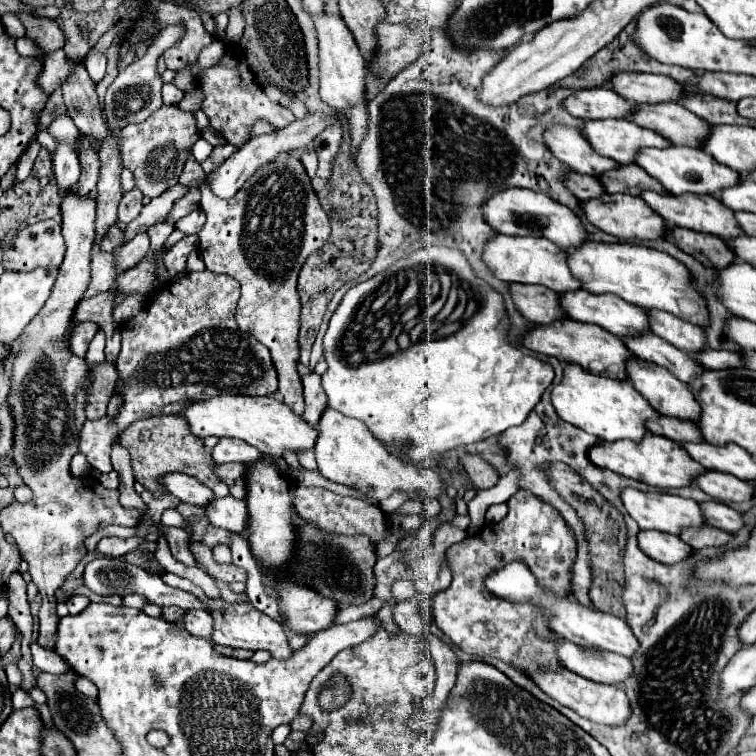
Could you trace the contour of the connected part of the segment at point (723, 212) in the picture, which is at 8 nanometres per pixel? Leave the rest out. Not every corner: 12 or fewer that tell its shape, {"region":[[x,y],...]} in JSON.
{"region":[[712,195],[640,197],[672,227],[740,235],[732,209]]}

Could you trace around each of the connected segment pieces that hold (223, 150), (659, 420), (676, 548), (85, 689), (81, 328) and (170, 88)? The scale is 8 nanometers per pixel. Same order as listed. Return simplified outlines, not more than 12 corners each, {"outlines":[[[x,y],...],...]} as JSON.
{"outlines":[[[234,145],[214,147],[201,163],[205,174],[218,169],[234,151]],[[660,415],[646,421],[652,433],[676,443],[704,441],[692,421]],[[640,531],[638,545],[660,563],[692,553],[678,535]],[[78,677],[74,685],[80,693],[96,699],[98,687],[86,677]],[[96,323],[76,325],[70,351],[86,357],[88,343],[98,333]],[[172,83],[162,87],[162,99],[168,105],[180,103],[182,93]]]}

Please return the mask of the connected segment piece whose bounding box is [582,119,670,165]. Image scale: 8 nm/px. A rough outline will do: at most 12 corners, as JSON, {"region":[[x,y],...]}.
{"region":[[626,119],[584,121],[598,155],[634,163],[640,147],[668,147],[662,135]]}

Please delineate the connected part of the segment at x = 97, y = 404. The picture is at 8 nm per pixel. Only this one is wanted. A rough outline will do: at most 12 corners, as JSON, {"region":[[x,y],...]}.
{"region":[[113,364],[90,365],[86,417],[100,419],[118,378]]}

